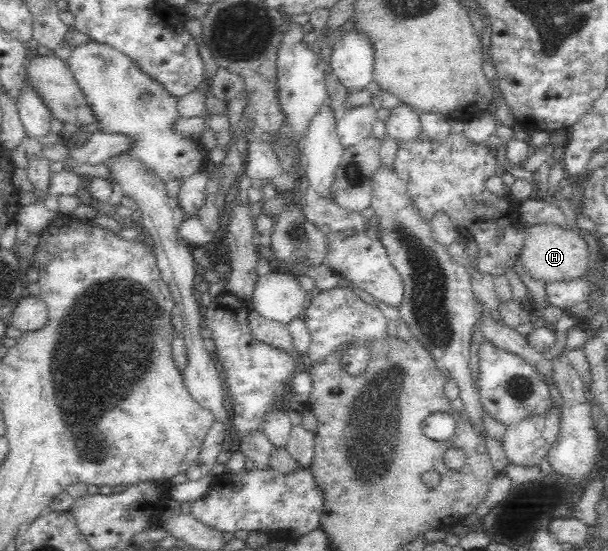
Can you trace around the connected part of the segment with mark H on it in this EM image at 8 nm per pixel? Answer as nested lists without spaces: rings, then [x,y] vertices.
[[[538,224],[528,227],[522,247],[524,270],[534,280],[544,281],[545,284],[581,278],[587,272],[590,262],[587,244],[579,232],[577,228],[568,230],[551,224]]]

